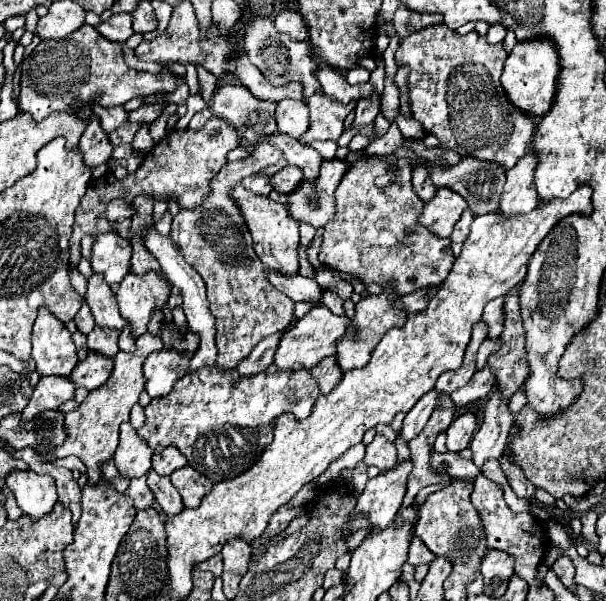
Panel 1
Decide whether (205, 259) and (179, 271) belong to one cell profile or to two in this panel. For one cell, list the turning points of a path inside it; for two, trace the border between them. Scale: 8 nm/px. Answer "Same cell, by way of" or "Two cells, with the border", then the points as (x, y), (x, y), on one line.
Two cells, with the border (169, 237), (178, 245), (184, 260), (192, 268), (195, 268), (195, 271), (202, 277), (203, 283), (206, 285), (209, 309), (215, 318), (216, 342)

